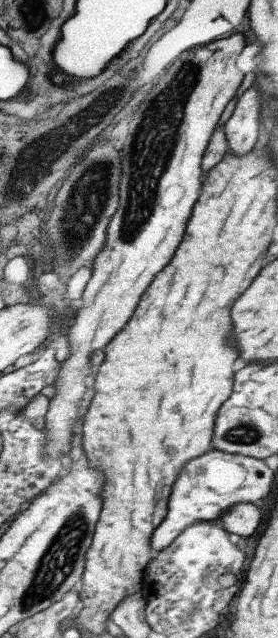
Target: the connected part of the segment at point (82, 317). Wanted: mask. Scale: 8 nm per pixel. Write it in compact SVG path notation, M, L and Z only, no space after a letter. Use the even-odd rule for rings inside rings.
M240 33L184 52L174 66L163 75L158 87L140 105L136 117L128 125L128 135L124 143L126 147L122 155L124 173L120 181L120 208L112 216L112 221L108 226L106 246L96 256L92 279L82 295L82 308L78 310L75 321L67 334L68 344L72 347L72 355L62 362L60 375L54 381L56 394L52 397L50 409L46 413L46 438L48 438L46 452L52 458L59 458L62 453L67 455L72 453L74 426L78 424L82 403L89 393L88 376L94 372L90 363L90 353L103 347L106 349L122 331L122 328L128 324L135 315L142 296L146 294L156 276L171 263L184 239L188 221L203 193L205 153L219 127L218 123L222 119L222 113L226 111L228 103L237 96L245 78L238 62L240 55L247 47L246 39Z

